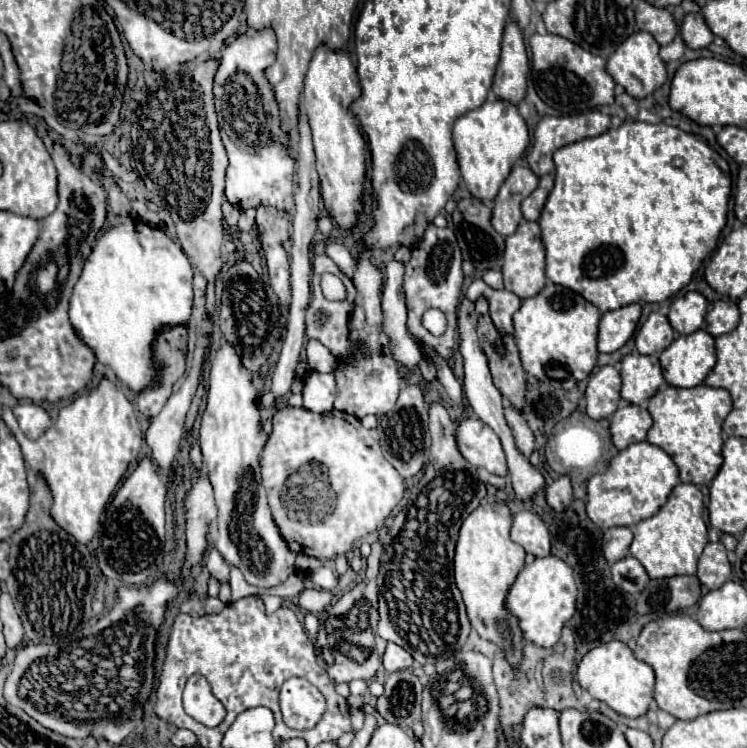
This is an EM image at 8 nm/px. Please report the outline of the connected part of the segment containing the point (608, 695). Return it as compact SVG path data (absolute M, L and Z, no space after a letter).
M619 640L589 650L577 666L577 680L581 688L587 690L593 698L605 702L617 714L627 718L643 716L649 710L649 704L653 702L653 686L655 686L653 668L643 660L637 660L629 650L629 646Z

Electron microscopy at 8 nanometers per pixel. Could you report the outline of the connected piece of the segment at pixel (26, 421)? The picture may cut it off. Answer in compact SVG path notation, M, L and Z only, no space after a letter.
M27 402L27 404L17 404L13 408L13 414L19 422L19 428L23 430L23 434L29 438L29 440L37 440L39 436L43 436L49 426L51 426L51 416L49 412L39 406L39 404L33 404L33 402Z

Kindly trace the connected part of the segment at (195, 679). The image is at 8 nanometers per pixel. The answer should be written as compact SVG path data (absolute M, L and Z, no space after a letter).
M193 674L183 690L183 708L197 722L215 728L225 718L225 706L215 698L207 678Z

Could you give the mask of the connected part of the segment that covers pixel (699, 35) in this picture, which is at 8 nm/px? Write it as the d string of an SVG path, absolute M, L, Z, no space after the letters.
M687 14L683 20L683 26L681 26L681 36L683 36L685 44L693 50L709 46L715 38L715 34L705 24L703 14Z

